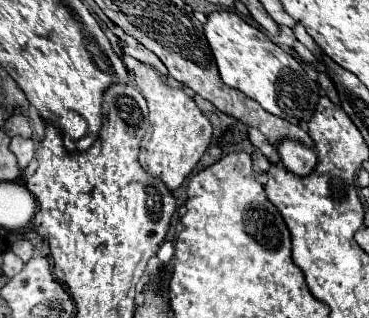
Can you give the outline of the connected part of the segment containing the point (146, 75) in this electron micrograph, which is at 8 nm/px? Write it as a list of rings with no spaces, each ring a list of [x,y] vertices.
[[[139,64],[133,68],[133,74],[137,88],[147,100],[151,122],[147,134],[141,140],[139,164],[149,176],[163,180],[169,190],[175,190],[193,172],[195,164],[207,150],[211,142],[211,122],[205,118],[205,114],[197,108],[193,98],[185,90],[165,86],[155,68]]]

